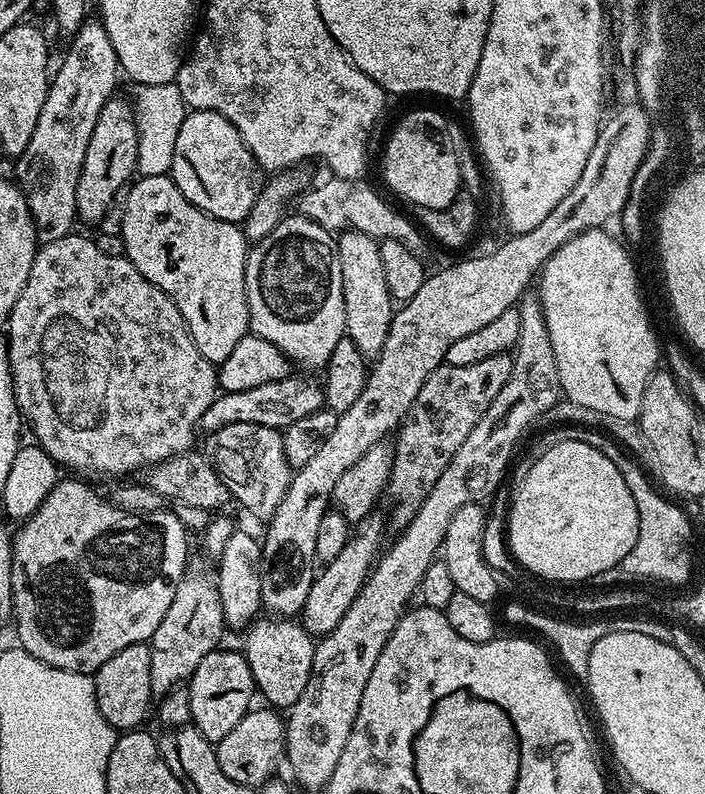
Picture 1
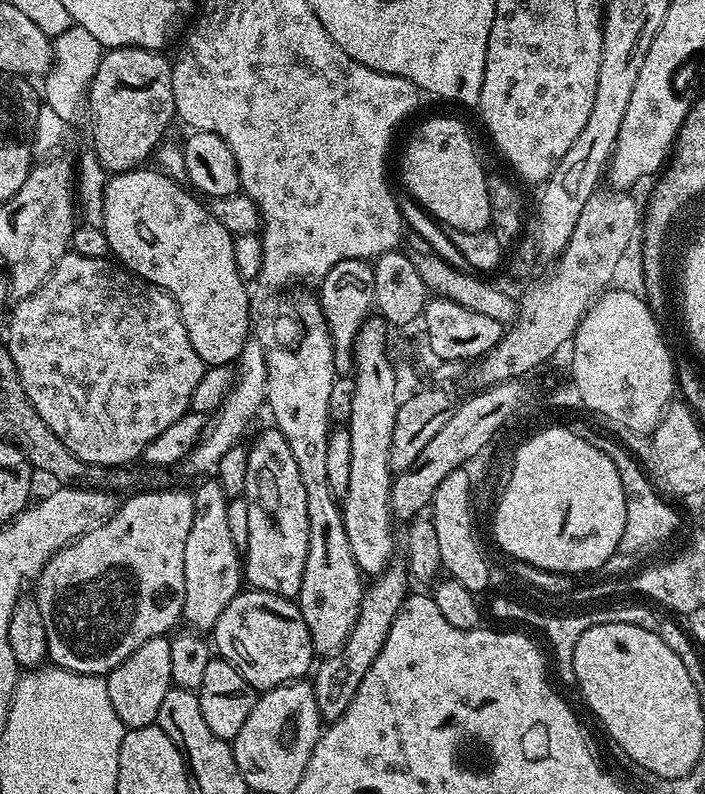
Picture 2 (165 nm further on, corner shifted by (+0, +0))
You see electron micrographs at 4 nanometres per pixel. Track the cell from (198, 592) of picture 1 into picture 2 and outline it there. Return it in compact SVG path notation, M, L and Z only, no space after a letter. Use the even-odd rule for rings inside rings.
M216 478L201 480L204 481L194 488L194 522L190 522L190 534L186 537L186 598L182 620L189 629L211 630L222 610L242 590L242 552L236 547L234 534L230 534L227 494Z

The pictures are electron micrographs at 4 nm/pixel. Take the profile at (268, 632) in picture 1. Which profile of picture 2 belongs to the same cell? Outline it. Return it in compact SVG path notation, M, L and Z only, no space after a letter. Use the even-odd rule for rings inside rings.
M241 590L230 606L222 610L218 622L210 630L210 640L215 655L235 666L238 674L242 674L242 678L257 690L303 680L314 668L312 639L306 618L302 618L299 603L287 596Z

